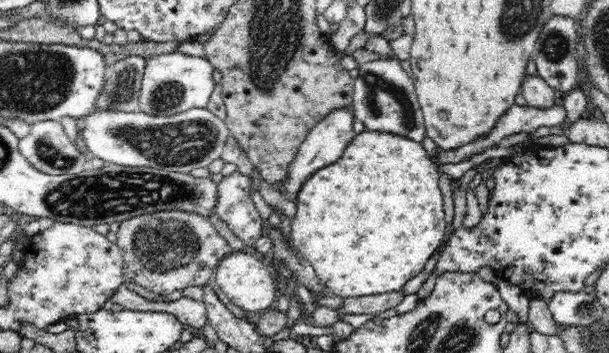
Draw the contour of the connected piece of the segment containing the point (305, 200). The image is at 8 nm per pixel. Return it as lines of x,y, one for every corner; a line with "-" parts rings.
365,129
360,134
356,134
356,137
346,146
342,157
339,157
338,161
318,169
302,185
295,201
298,209
294,219
292,219
291,246
296,248
300,255
304,256
304,259
312,265
320,284
324,285
332,295
340,295
340,297
345,298
400,291
408,281
422,272
427,261
443,243
446,221
444,220
443,199
440,192
440,183
438,182
440,175
441,172
438,165
432,162
421,143
394,133
368,131

